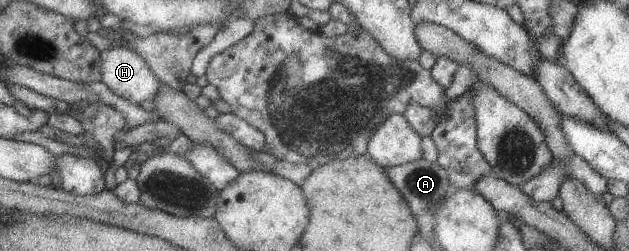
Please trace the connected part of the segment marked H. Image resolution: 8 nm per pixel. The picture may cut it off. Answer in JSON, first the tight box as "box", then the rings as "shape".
{"box":[100,47,161,103],"shape":[[[130,47],[100,51],[101,81],[114,94],[133,103],[155,100],[161,80],[147,62]]]}

